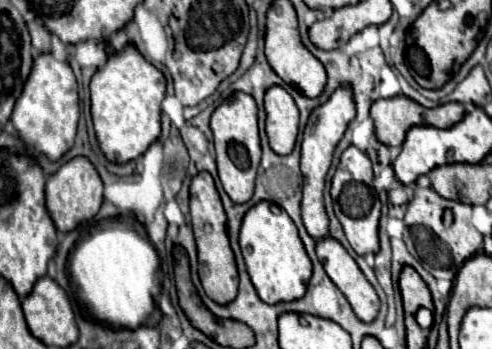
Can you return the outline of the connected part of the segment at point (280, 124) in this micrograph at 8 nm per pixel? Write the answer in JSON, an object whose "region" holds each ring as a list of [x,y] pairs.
{"region":[[[274,86],[266,92],[266,134],[270,148],[276,154],[290,154],[298,136],[298,106],[294,98],[282,88]]]}

